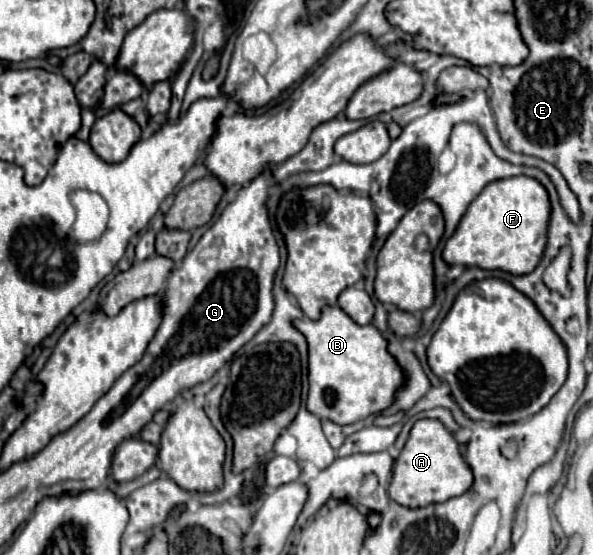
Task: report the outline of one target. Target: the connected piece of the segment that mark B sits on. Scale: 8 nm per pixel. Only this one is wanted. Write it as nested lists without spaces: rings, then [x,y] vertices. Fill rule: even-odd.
[[[339,305],[325,307],[319,321],[299,319],[295,327],[307,337],[309,343],[309,399],[307,409],[319,419],[329,419],[339,425],[361,421],[369,415],[377,415],[393,405],[395,393],[405,385],[405,373],[397,359],[387,349],[387,339],[375,325],[357,325]]]

